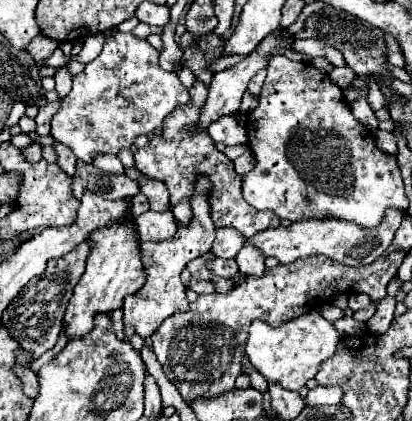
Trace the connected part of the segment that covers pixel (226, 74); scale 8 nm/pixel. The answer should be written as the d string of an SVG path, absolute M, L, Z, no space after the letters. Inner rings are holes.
M276 30L276 32L272 32L270 36L266 36L266 38L260 42L260 46L258 46L252 54L248 54L248 58L246 58L244 62L236 64L234 68L226 68L226 70L222 70L222 72L216 72L214 78L212 78L212 82L210 82L210 92L208 92L206 104L202 106L202 112L200 112L200 124L196 124L196 128L204 128L204 130L206 130L208 124L212 124L214 120L218 120L220 116L232 116L232 114L236 114L238 108L240 108L240 100L242 100L242 96L244 96L246 88L248 88L250 78L252 78L258 70L262 70L262 68L268 66L270 52L272 52L274 48L290 48L290 44L292 44L292 38L280 38L280 30Z

